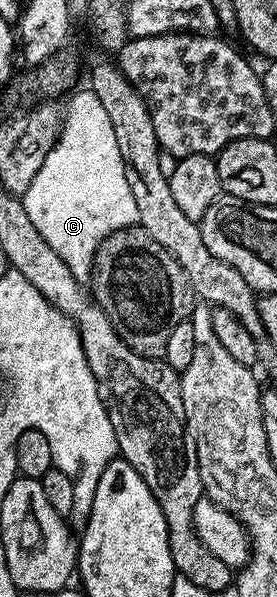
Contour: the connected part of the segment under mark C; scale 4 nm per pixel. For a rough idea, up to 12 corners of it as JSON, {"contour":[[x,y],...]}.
{"contour":[[74,90],[23,202],[75,278],[137,210],[103,101]]}

